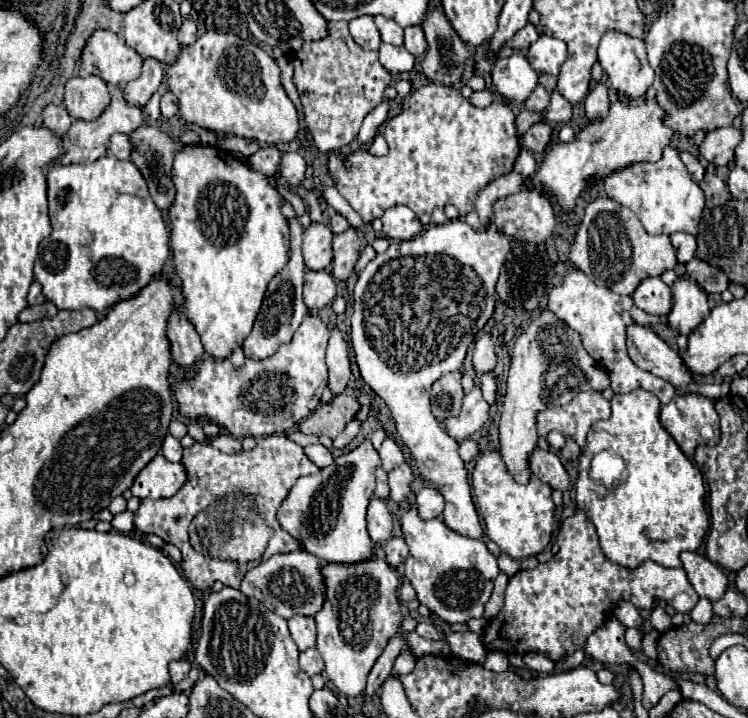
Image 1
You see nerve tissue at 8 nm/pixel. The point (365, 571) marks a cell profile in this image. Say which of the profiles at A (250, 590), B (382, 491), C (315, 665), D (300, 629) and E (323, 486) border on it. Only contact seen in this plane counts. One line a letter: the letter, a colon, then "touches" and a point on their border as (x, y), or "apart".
A: touches (324, 589)
B: apart
C: touches (321, 658)
D: touches (315, 631)
E: touches (352, 562)

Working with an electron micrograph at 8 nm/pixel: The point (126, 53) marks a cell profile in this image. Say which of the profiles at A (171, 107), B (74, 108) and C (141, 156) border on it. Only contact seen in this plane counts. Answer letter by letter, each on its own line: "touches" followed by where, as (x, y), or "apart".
A: apart
B: touches (98, 77)
C: apart

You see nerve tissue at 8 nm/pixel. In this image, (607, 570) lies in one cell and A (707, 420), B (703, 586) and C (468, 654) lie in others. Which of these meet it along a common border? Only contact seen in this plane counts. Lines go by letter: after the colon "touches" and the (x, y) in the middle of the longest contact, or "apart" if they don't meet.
A: apart
B: touches (690, 582)
C: touches (484, 643)

